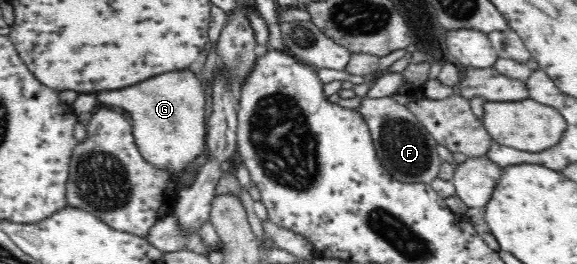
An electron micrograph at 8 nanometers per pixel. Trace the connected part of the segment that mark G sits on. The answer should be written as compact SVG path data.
M187 68L157 74L155 78L119 90L101 91L96 96L100 104L114 105L128 113L131 134L144 161L169 173L175 179L177 191L191 186L182 182L182 175L186 175L192 163L207 151L206 107L199 76Z

